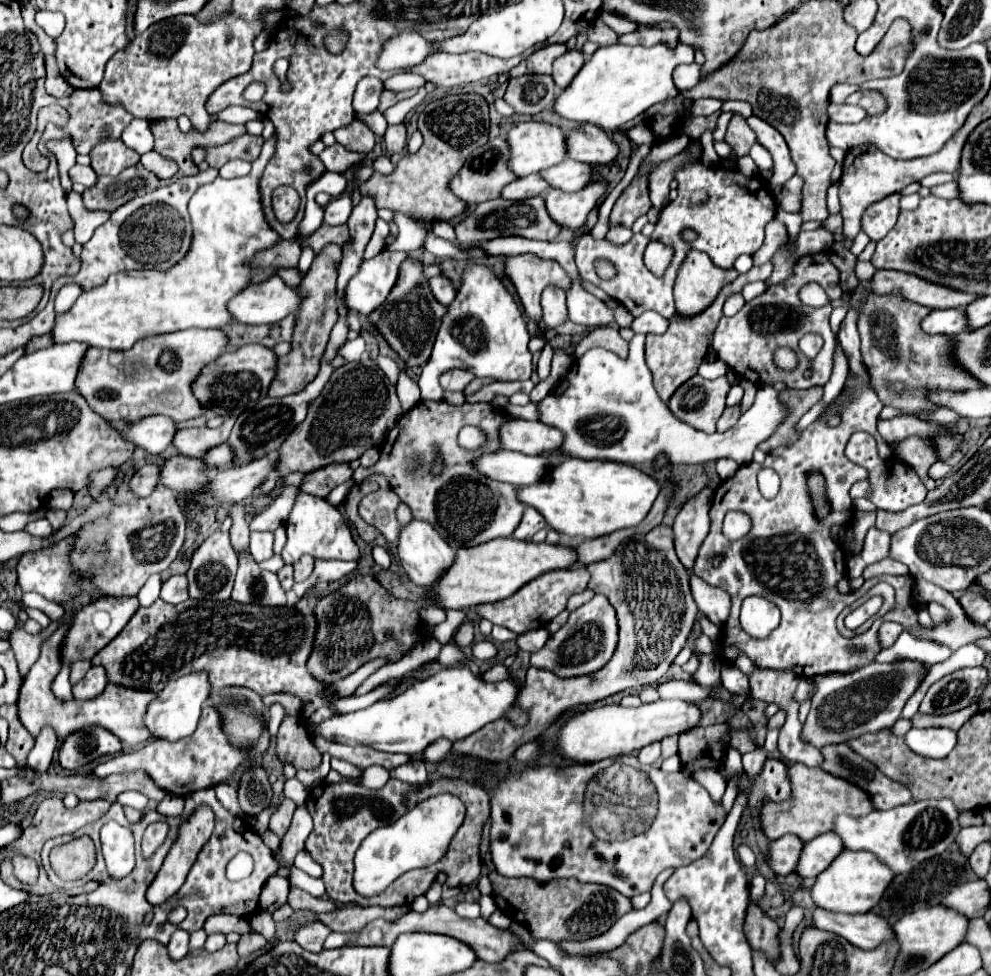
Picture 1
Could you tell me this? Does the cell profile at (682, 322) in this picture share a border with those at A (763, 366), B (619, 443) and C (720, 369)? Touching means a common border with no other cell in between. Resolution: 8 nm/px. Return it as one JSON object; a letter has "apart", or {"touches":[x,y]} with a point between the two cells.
{"A":{"touches":[711,338]},"B":{"touches":[650,373]},"C":{"touches":[705,362]}}

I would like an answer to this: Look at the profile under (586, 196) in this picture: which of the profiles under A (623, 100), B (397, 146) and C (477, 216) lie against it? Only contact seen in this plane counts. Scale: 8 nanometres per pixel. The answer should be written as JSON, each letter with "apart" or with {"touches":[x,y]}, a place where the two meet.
{"A":"apart","B":"apart","C":{"touches":[550,216]}}

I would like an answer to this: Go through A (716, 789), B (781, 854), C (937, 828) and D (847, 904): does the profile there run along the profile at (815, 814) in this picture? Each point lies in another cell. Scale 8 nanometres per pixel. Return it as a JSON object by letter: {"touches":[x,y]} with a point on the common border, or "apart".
{"A":"apart","B":{"touches":[787,834]},"C":{"touches":[848,814]},"D":"apart"}

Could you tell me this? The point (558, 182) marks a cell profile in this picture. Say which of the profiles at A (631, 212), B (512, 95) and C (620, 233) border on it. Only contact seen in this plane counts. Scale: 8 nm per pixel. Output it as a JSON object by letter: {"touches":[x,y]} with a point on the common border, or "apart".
{"A":"apart","B":"apart","C":"apart"}

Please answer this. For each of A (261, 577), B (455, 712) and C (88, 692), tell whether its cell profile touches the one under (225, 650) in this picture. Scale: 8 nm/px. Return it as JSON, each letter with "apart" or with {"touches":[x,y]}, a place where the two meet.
{"A":{"touches":[256,604]},"B":{"touches":[319,721]},"C":{"touches":[103,671]}}

